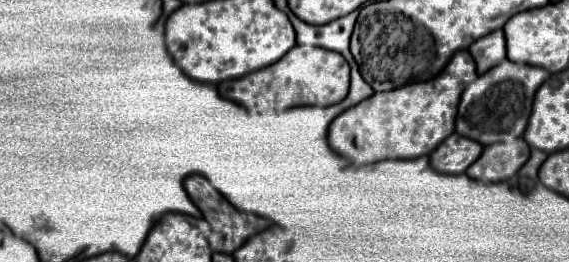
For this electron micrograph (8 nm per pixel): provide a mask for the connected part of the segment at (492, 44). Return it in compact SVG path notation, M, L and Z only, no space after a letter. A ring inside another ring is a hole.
M491 32L491 36L483 36L479 40L475 40L475 44L471 44L469 48L475 66L477 66L477 74L487 72L489 68L493 68L495 64L505 60L505 36L503 32Z

